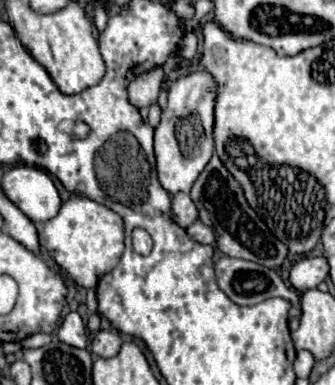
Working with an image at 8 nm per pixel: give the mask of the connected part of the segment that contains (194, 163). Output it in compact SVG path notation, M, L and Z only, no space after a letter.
M192 71L172 81L168 91L168 103L162 111L160 125L154 131L156 173L160 185L176 195L178 191L190 193L194 181L216 153L214 147L214 105L216 105L216 79L206 71Z

